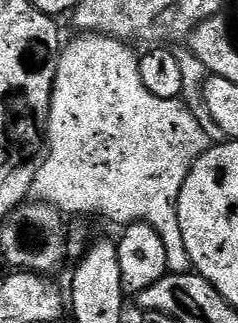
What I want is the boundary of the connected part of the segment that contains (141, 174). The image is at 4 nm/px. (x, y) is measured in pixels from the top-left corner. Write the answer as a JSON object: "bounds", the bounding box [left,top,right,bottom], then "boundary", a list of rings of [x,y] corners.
{"bounds":[31,34,209,271],"boundary":[[[79,34],[71,45],[59,53],[59,65],[51,91],[51,109],[47,115],[45,148],[51,153],[42,157],[39,173],[31,187],[36,201],[51,204],[64,214],[96,212],[118,226],[148,224],[161,234],[165,242],[167,271],[192,271],[185,238],[181,238],[181,222],[177,218],[177,202],[189,170],[209,147],[203,124],[183,105],[182,99],[157,98],[145,90],[141,82],[139,56],[130,43],[111,36]]]}

